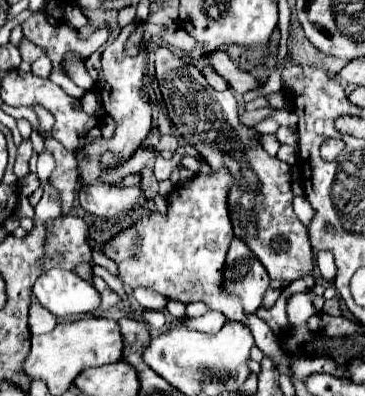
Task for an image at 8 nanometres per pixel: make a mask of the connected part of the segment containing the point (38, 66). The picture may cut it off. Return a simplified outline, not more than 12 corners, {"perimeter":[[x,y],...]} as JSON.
{"perimeter":[[40,57],[32,63],[38,77],[50,75],[50,59]]}

